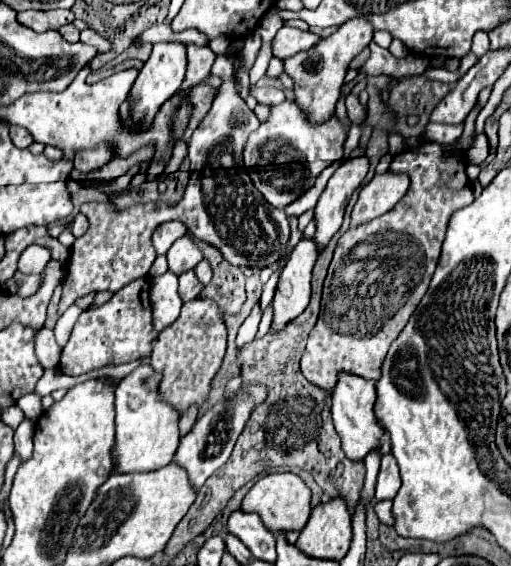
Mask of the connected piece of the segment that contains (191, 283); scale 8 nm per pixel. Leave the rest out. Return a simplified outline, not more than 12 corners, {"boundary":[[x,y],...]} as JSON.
{"boundary":[[193,270],[179,276],[183,302],[197,298],[203,284]]}

